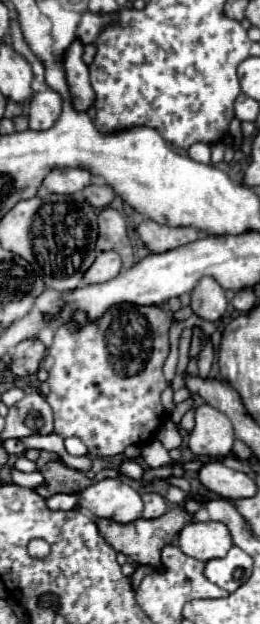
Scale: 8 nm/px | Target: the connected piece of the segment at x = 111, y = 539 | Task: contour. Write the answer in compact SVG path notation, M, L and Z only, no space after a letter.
M177 507L177 509L171 509L169 513L165 513L157 519L137 519L137 521L131 521L131 523L97 519L97 529L99 529L101 537L105 537L105 541L115 551L127 555L129 561L135 561L137 565L149 565L153 569L161 569L161 559L159 559L161 549L173 541L173 537L183 529L183 525L187 521L191 521L191 515L187 511L183 511L181 507Z

